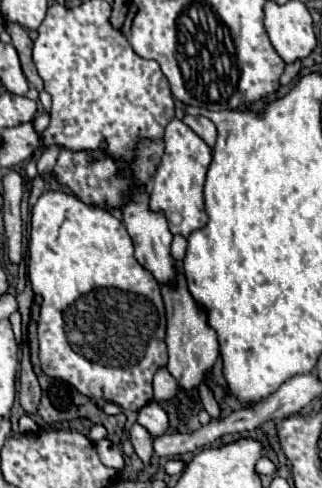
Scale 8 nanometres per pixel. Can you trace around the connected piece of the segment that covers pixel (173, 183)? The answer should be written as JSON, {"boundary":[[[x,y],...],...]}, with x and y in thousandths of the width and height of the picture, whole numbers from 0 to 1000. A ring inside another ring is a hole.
{"boundary":[[[537,242],[512,262],[512,316],[488,344],[488,357],[475,361],[475,373],[463,381],[463,426],[475,434],[506,434],[525,451],[531,480],[556,480],[568,488],[587,488],[599,471],[624,471],[643,459],[637,439],[637,414],[630,414],[630,377],[637,357],[649,348],[655,332],[655,307],[649,299],[562,246]],[[550,443],[550,463],[543,447]]]}

